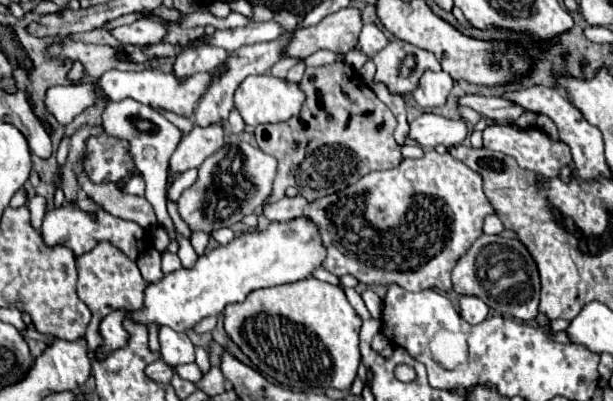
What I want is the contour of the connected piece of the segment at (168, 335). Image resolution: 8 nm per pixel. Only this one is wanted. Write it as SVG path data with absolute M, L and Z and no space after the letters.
M161 327L159 329L159 345L161 345L163 361L167 365L177 367L183 363L193 363L193 343L187 337L187 333L179 333L169 327Z

